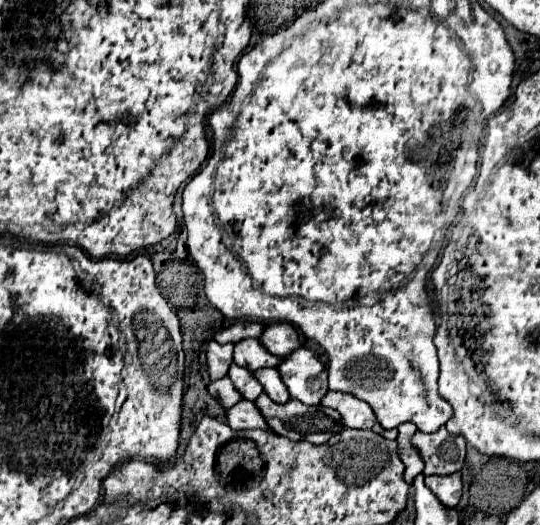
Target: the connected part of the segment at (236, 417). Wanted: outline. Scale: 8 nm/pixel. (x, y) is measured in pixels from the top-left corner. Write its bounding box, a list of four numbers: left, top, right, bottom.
[227,399,271,431]

